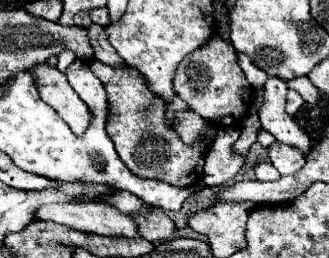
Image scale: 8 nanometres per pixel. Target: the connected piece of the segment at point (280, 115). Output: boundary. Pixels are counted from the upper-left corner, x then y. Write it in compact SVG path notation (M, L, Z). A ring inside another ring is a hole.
M268 78L264 84L264 104L260 108L260 122L262 128L274 134L274 138L282 144L288 144L292 148L298 148L304 156L312 150L312 140L308 138L306 132L298 128L298 124L286 114L284 104L286 104L286 92L288 86L286 82L278 78Z

